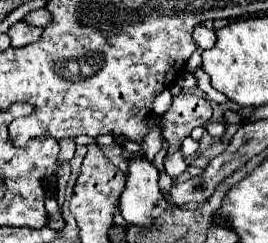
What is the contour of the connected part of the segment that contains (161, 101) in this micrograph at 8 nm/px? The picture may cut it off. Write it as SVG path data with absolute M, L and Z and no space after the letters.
M165 89L161 95L157 95L157 99L155 99L155 105L153 105L153 111L157 113L157 115L163 115L167 109L169 109L169 105L171 105L171 99L173 99L173 95Z

